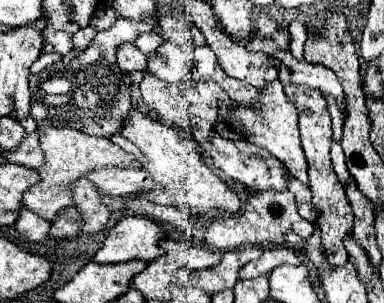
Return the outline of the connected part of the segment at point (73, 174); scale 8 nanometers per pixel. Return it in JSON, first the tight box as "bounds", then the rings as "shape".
{"bounds":[23,126,137,220],"shape":[[[45,126],[43,134],[39,134],[41,148],[45,152],[45,164],[37,168],[41,182],[33,188],[29,188],[23,194],[23,204],[31,212],[39,214],[45,220],[55,220],[59,216],[59,210],[73,206],[73,182],[83,178],[85,174],[99,170],[99,168],[133,168],[137,166],[135,156],[127,154],[119,146],[115,146],[109,138],[97,138],[89,134],[81,134],[79,130],[69,128],[53,128]]]}

